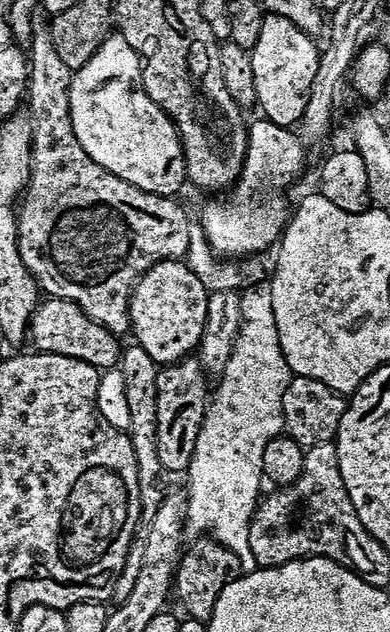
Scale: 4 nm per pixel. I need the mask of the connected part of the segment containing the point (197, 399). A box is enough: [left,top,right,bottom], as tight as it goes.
[156,358,208,473]

